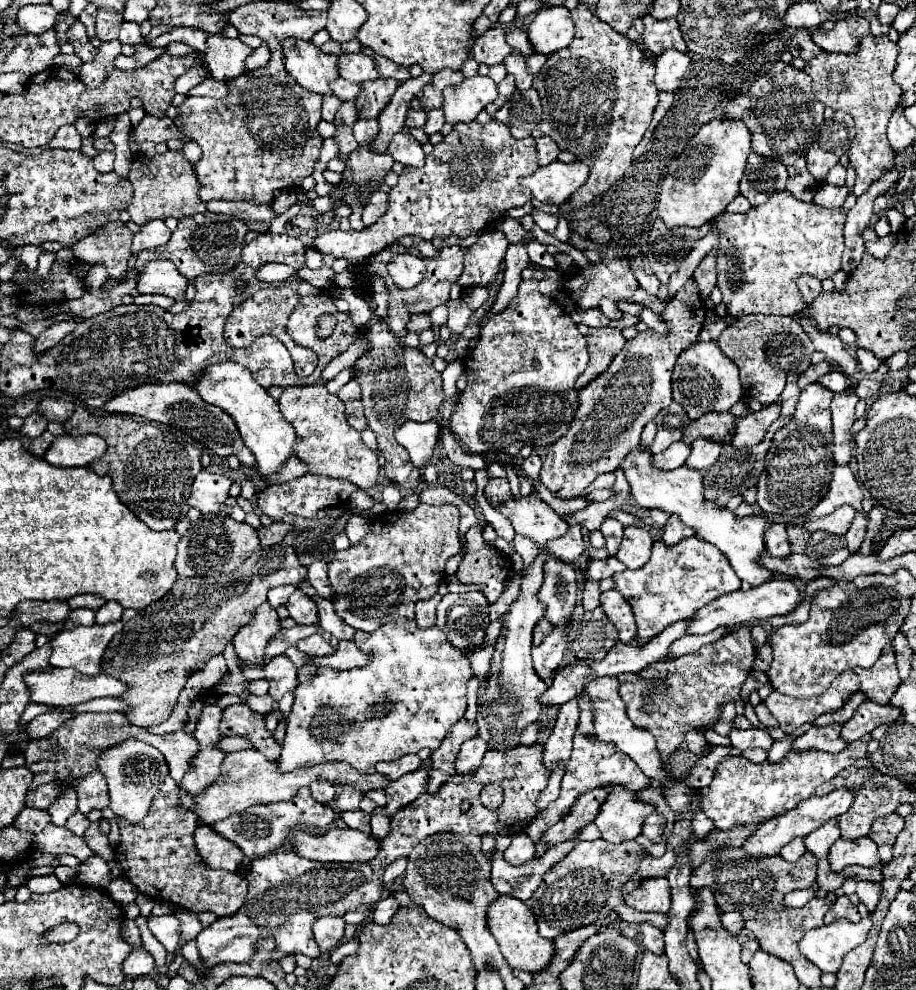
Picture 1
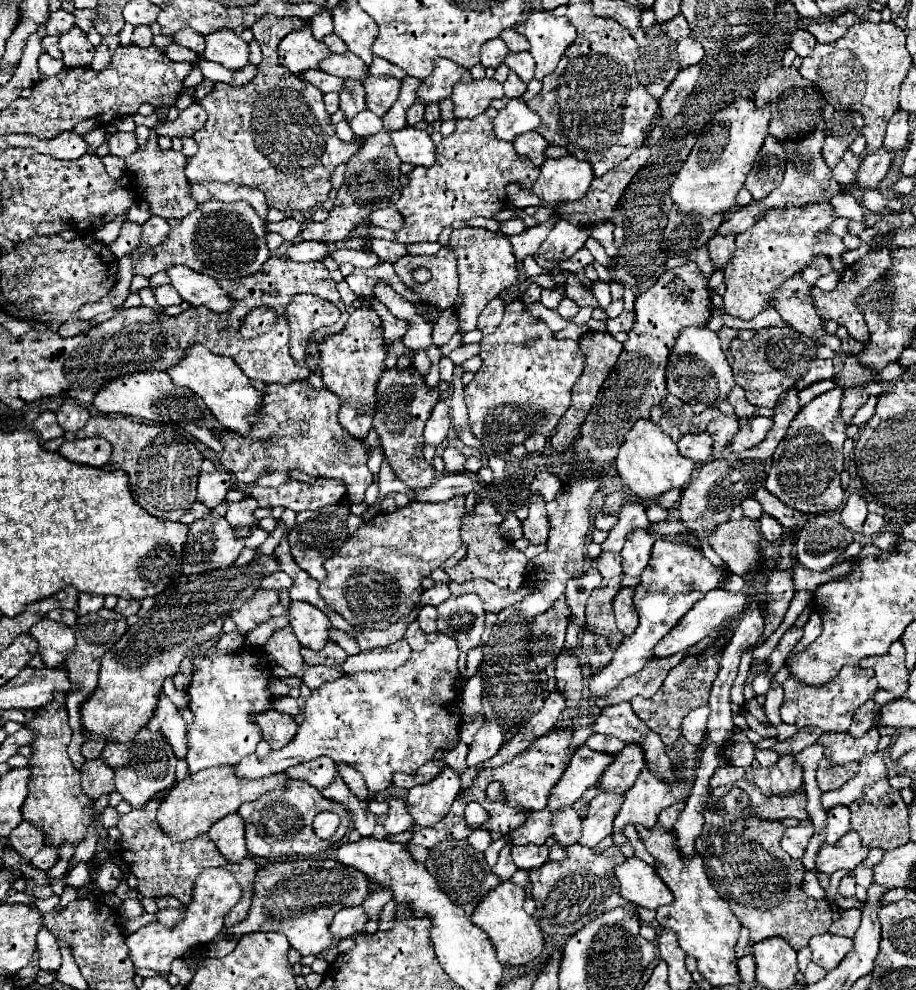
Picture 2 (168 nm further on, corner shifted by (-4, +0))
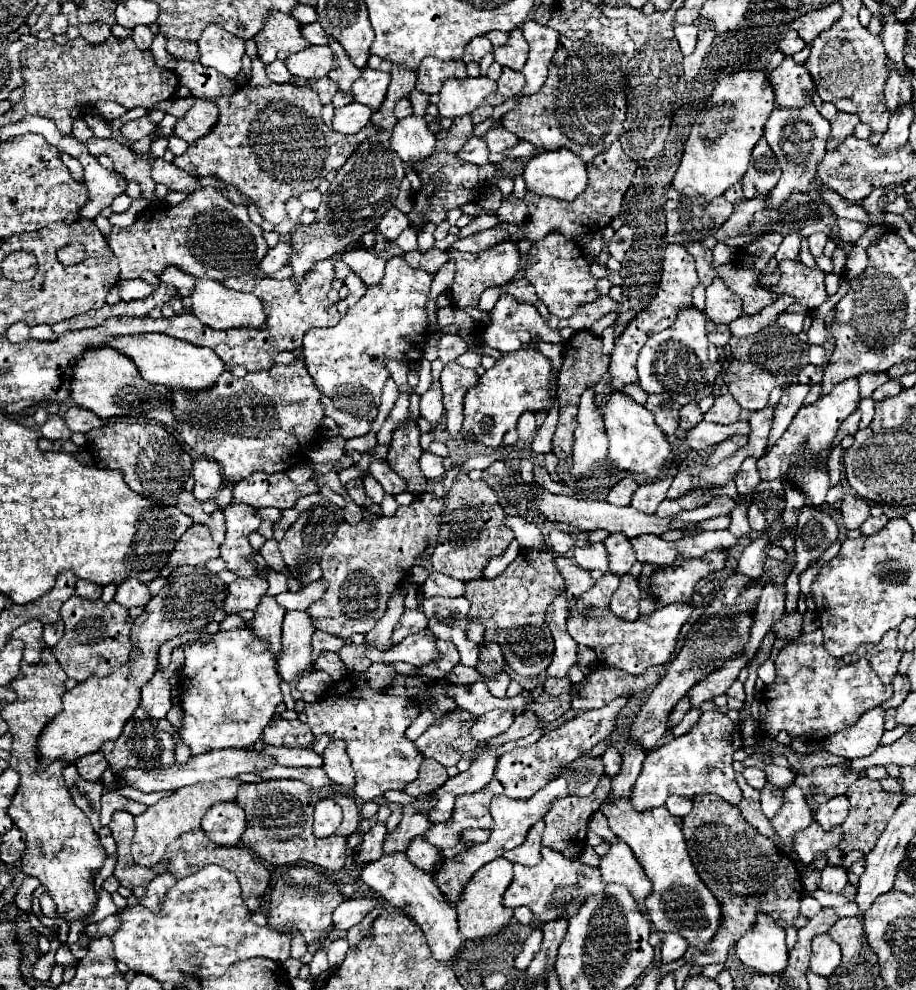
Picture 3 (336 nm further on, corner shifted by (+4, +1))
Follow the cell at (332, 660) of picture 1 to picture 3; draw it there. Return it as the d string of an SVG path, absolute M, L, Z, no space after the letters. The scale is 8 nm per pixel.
M430 629L408 635L406 639L402 639L398 645L394 645L388 651L380 651L366 646L366 653L372 663L410 663L414 667L422 667L430 661L436 661L440 657L438 649L436 649L436 637L434 633L430 633Z

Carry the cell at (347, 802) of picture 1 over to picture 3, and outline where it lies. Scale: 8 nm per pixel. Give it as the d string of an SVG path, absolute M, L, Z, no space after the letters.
M334 741L334 745L328 745L324 751L324 765L322 769L326 771L326 775L346 787L346 789L354 789L354 771L350 767L350 759L346 757L346 745L342 745L342 741Z

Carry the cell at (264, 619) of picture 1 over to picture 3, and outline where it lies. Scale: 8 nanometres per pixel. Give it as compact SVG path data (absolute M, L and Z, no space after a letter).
M252 575L248 579L236 579L228 585L228 597L224 603L224 613L244 611L244 609L256 609L260 599L266 595L268 581L260 579L258 575Z

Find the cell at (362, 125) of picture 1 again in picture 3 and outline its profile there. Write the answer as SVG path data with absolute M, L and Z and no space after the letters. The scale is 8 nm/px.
M354 101L354 103L348 103L334 113L332 127L338 133L352 135L352 133L358 133L360 129L364 129L370 123L370 115L372 115L370 107Z

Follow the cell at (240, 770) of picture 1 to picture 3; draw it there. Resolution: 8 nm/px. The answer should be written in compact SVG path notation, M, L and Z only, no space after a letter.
M222 779L212 783L196 783L190 787L180 787L172 791L168 797L162 797L158 803L150 805L144 813L136 815L136 835L132 841L132 857L138 865L150 867L162 859L164 849L174 843L182 833L196 831L200 827L202 817L214 803L234 801L238 789L242 787L240 779Z

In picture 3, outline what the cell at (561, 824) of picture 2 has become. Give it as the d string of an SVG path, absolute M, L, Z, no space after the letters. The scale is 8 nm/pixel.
M538 821L532 825L526 841L512 849L512 851L506 851L504 857L512 863L522 863L522 865L538 865L538 861L542 861L542 855L540 855L540 847L542 847L542 833L544 833L544 821Z

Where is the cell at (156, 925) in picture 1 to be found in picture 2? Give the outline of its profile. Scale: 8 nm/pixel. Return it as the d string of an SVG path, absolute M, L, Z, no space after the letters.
M164 908L164 910L158 910L158 912L156 912L156 918L158 918L158 922L164 924L164 926L176 926L178 922L182 922L184 910L178 910L178 908Z

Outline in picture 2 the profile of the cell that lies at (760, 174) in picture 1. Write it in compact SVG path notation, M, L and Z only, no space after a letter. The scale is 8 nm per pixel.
M768 136L758 152L754 168L746 178L746 188L750 190L750 194L756 200L770 194L782 182L784 166L786 166L786 156L782 144L774 136Z

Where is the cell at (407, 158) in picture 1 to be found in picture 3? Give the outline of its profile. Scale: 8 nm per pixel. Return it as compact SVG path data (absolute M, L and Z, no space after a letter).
M414 115L400 119L394 125L392 137L390 137L392 149L408 165L430 157L434 153L434 143L436 143L434 133L428 129L426 121Z

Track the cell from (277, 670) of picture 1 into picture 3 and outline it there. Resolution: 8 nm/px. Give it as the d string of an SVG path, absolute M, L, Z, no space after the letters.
M264 597L256 609L256 617L248 621L250 631L270 645L274 657L280 655L282 649L282 617L286 609L276 603L274 597Z

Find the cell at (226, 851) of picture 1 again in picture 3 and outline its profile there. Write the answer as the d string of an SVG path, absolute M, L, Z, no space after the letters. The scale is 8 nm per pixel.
M236 801L214 805L214 809L202 819L202 831L220 847L236 847L244 829L244 809Z

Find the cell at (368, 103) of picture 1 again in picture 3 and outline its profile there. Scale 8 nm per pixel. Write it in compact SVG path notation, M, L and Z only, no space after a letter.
M364 67L362 77L358 81L354 81L354 89L352 89L354 99L362 105L368 105L372 111L376 111L384 101L388 83L390 83L388 73Z

